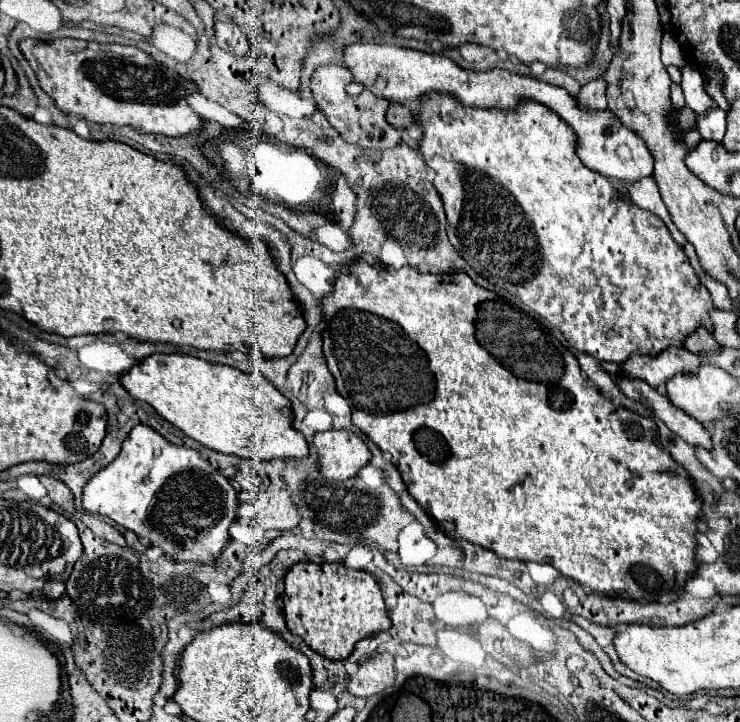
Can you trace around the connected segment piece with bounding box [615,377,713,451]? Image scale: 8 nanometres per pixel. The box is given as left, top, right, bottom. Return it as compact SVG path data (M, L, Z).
M615 377L615 381L619 383L621 391L629 399L635 399L641 405L645 405L647 409L651 409L681 439L685 439L693 447L705 447L707 451L713 449L711 433L703 427L703 423L699 423L697 419L693 419L691 415L687 415L685 411L675 407L667 395L661 395L657 389L649 387L647 383L641 383L639 379L629 379L629 377L617 379Z

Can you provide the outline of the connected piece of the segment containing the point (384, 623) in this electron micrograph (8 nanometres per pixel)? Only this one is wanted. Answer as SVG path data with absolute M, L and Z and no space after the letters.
M295 563L285 575L283 609L289 631L327 659L347 659L357 641L391 627L375 577L343 563Z

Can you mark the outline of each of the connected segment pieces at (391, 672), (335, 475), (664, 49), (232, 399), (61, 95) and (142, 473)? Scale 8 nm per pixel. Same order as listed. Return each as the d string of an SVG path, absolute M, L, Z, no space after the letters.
M377 653L369 661L361 663L357 673L349 679L349 693L357 697L371 697L395 683L395 667L391 653Z
M331 429L315 433L313 443L319 453L319 471L327 479L351 479L371 461L369 447L353 431Z
M671 33L663 35L663 43L661 43L661 61L663 65L677 65L683 67L685 65L685 55L681 51L681 45L675 41L675 37Z
M155 353L139 361L133 371L127 371L121 385L135 399L149 403L161 417L213 451L257 461L309 455L305 437L293 429L291 401L261 373L215 365L181 353Z
M57 39L57 41L21 41L21 51L27 57L29 65L35 69L39 83L45 93L49 93L57 107L65 113L79 115L93 123L113 123L129 125L141 133L161 133L167 137L183 137L189 133L203 131L203 119L189 107L187 97L197 93L197 87L191 79L181 79L181 75L169 67L163 67L153 57L137 47L117 45L117 43L95 43L81 39Z
M149 425L133 427L127 439L123 441L121 453L115 457L115 461L101 469L83 487L85 511L99 513L117 521L141 539L147 539L151 545L161 547L165 555L177 561L215 563L221 555L223 545L229 541L229 525L235 519L237 505L237 491L233 489L227 477L223 477L215 467L211 467L209 461L201 459L201 455L195 449L169 443Z

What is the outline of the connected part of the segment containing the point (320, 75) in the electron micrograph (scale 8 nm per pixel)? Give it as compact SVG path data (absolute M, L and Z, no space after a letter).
M333 63L327 67L319 67L313 75L313 95L317 101L317 107L325 113L327 121L341 133L341 137L349 143L357 143L361 147L369 149L391 149L401 143L401 129L395 129L393 125L385 123L385 111L387 111L387 99L381 99L373 95L371 91L363 91L361 95L353 97L347 95L345 85L353 81L353 75L347 67Z

